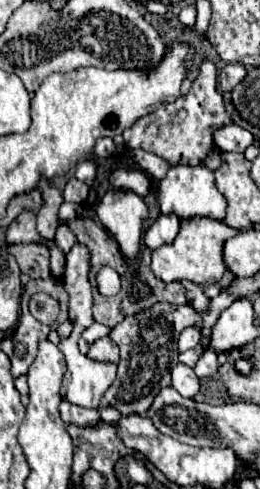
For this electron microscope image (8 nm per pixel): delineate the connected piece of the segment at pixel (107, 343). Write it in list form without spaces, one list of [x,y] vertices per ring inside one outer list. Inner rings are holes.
[[[103,337],[103,339],[97,339],[89,353],[87,353],[91,359],[95,361],[119,361],[119,349],[115,345],[115,341],[111,341],[109,337]]]

